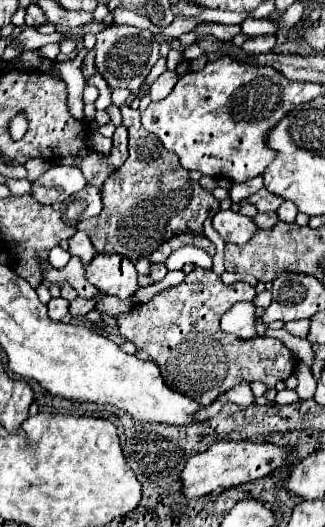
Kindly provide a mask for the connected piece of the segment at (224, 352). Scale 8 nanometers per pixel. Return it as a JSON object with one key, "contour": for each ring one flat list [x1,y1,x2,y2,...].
{"contour":[[196,266,190,274,186,274,184,282,180,282,178,286,158,292,148,304,140,304,138,308,134,306,130,312,118,316,118,330,126,340,134,342,138,350,144,350,152,356,152,360,158,364,162,372,162,378,166,380,166,384,170,384,170,388,178,392,186,392,188,396,198,400,202,406,208,406,220,394,228,392,240,382,264,382,268,388,274,388,278,382,286,380,296,370,298,358,290,348,286,348,282,340,276,340,276,338,242,340,220,330,222,314,228,308,232,308,236,302,252,300,254,296,256,296,254,286,244,284,244,282,236,282,228,286,212,270,204,270]]}

